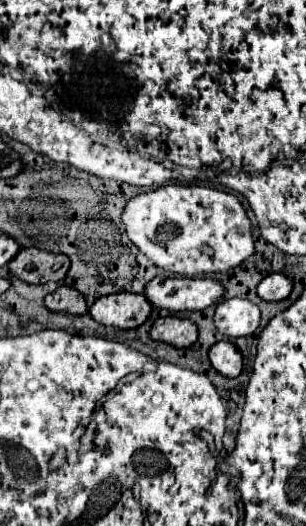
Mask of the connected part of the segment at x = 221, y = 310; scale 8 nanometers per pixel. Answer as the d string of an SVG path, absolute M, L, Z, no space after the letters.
M242 298L224 300L216 306L214 312L216 330L226 338L250 336L256 332L258 322L260 322L258 306Z

